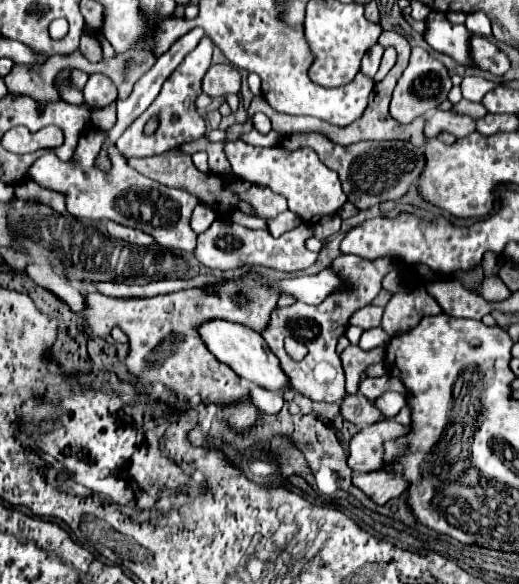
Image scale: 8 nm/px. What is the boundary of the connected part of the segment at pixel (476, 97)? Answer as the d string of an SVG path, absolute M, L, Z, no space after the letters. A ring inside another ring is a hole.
M464 77L462 79L462 97L468 101L482 101L482 97L494 87L496 87L496 83L490 83L482 77Z

